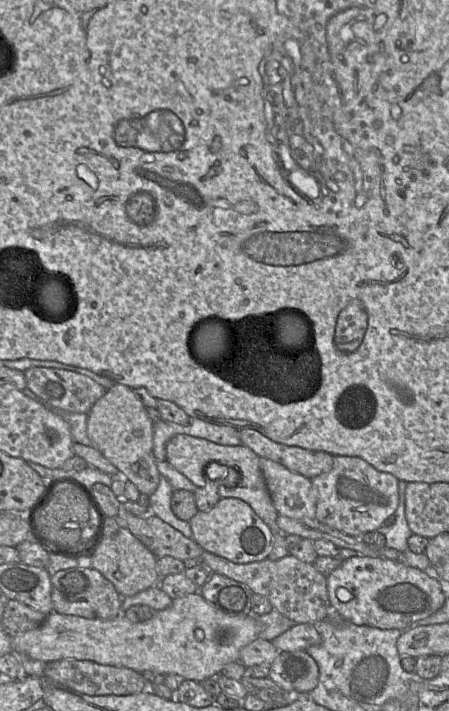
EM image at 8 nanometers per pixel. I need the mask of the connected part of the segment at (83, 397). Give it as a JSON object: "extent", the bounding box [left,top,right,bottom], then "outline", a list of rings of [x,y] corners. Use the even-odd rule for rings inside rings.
{"extent":[24,367,107,414],"outline":[[[32,367],[24,371],[27,386],[49,408],[88,414],[107,391],[93,379],[61,368]]]}

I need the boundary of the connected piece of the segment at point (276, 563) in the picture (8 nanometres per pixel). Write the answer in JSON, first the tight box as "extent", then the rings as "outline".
{"extent":[200,551,332,624],"outline":[[[204,551],[200,557],[202,564],[211,572],[225,575],[243,583],[254,593],[265,596],[273,609],[296,624],[314,624],[325,619],[332,609],[327,577],[321,574],[313,565],[288,554],[279,560],[266,558],[246,564],[237,564],[226,558]]]}

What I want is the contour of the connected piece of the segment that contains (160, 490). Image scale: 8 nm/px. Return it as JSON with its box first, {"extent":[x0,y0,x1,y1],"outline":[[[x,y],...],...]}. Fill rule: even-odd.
{"extent":[150,476,193,539],"outline":[[[161,476],[156,491],[150,496],[150,512],[180,531],[185,537],[193,539],[190,522],[179,519],[171,509],[173,492],[168,480]]]}

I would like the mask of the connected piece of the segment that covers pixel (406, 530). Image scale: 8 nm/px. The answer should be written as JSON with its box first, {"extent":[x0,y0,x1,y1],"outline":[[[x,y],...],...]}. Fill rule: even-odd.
{"extent":[376,480,413,552],"outline":[[[399,480],[398,493],[399,504],[397,510],[390,521],[385,521],[385,525],[376,530],[386,537],[386,546],[399,552],[408,550],[408,538],[413,534],[405,517],[405,487],[408,482]]]}

